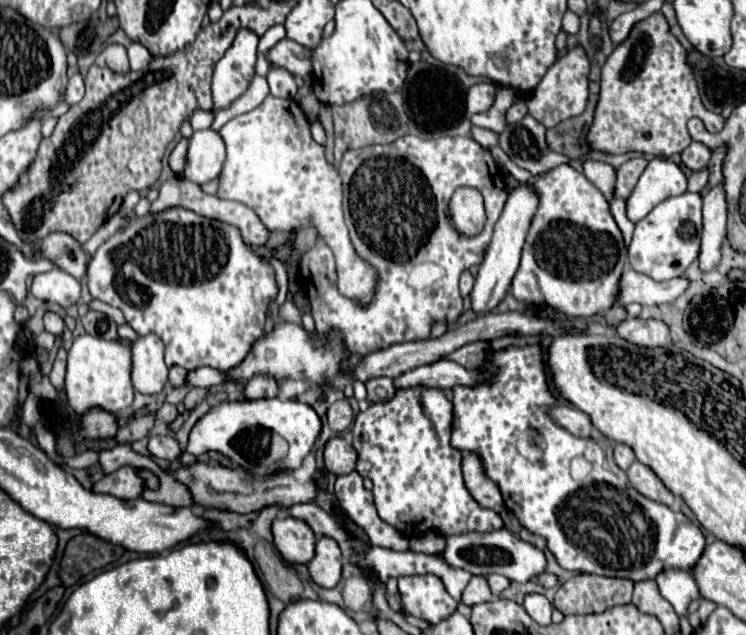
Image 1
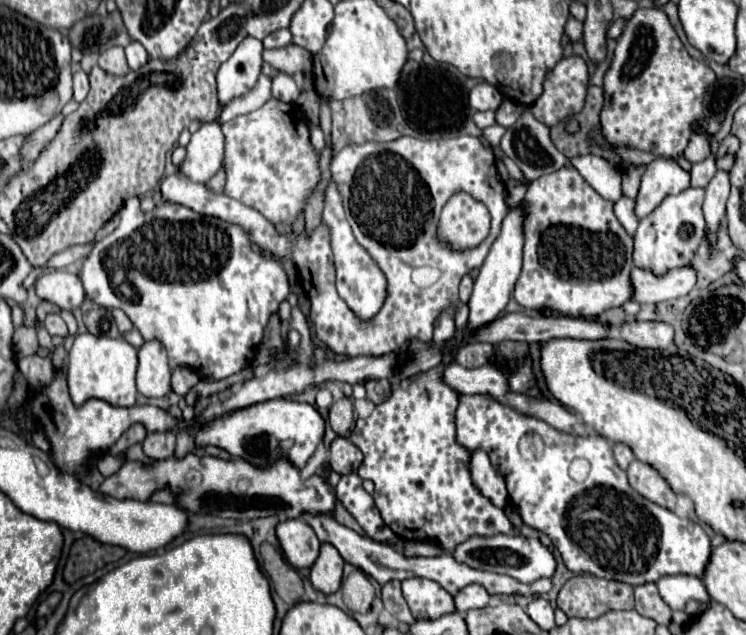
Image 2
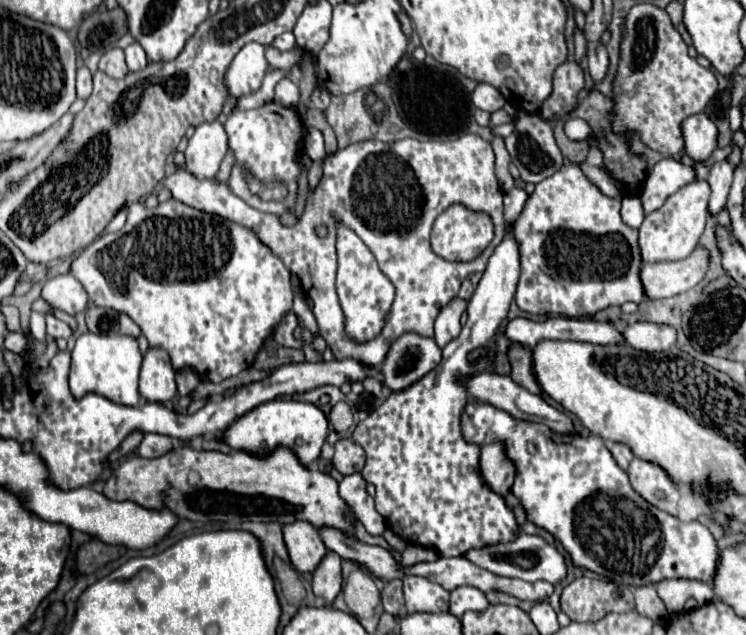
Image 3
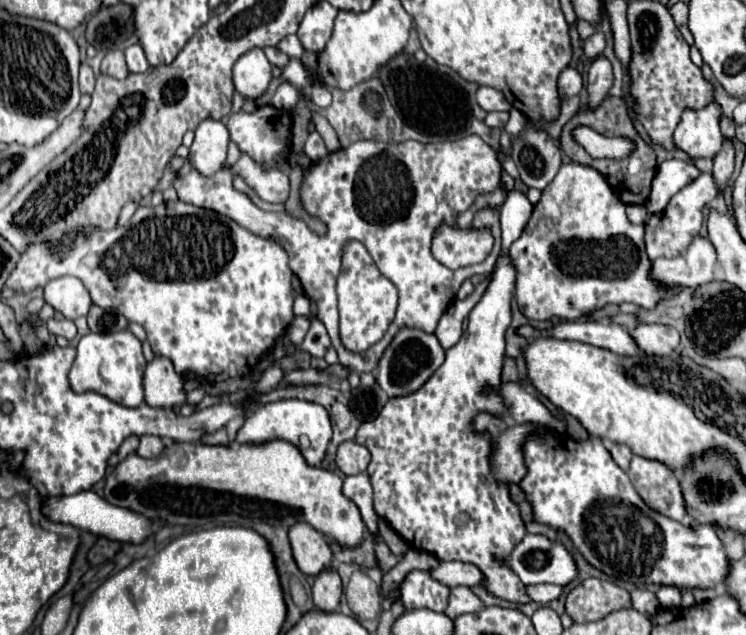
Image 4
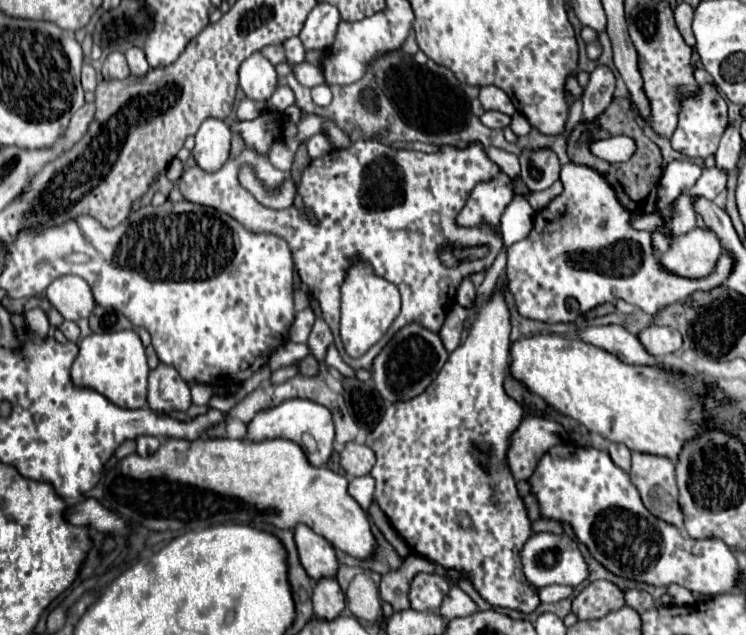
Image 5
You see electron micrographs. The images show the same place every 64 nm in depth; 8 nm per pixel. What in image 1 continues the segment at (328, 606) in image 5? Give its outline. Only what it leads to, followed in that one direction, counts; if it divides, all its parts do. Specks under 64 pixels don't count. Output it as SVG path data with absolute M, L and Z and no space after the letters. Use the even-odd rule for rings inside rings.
M318 538L316 556L308 562L310 578L322 588L334 588L342 574L342 554L334 540Z

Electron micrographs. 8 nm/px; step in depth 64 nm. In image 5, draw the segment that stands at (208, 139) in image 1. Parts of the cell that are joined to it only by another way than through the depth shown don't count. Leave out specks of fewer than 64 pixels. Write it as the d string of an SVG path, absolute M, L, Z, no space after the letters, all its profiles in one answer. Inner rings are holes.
M208 118L196 132L196 146L192 150L198 166L206 172L218 172L230 156L232 130L224 120Z

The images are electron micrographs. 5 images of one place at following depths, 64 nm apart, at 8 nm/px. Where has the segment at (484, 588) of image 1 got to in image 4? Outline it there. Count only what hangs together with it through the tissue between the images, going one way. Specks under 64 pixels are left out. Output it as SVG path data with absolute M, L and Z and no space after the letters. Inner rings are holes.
M454 586L450 590L450 598L448 598L448 608L446 608L446 616L448 618L456 618L460 614L468 614L468 612L478 612L482 610L482 602L470 592L468 586Z

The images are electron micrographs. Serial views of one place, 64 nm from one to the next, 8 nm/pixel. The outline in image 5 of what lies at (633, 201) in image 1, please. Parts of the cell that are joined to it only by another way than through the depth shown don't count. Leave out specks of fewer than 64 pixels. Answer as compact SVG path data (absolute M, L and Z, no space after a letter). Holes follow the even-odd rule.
M676 160L664 166L664 176L658 184L658 210L672 204L680 192L692 188L700 178L702 168L690 160Z

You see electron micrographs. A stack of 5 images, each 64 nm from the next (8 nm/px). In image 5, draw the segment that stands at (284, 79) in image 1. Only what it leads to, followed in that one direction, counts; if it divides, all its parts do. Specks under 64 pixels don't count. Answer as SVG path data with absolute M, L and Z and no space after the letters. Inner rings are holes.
M278 86L276 92L268 100L268 110L284 112L292 104L294 104L294 92L288 86Z

